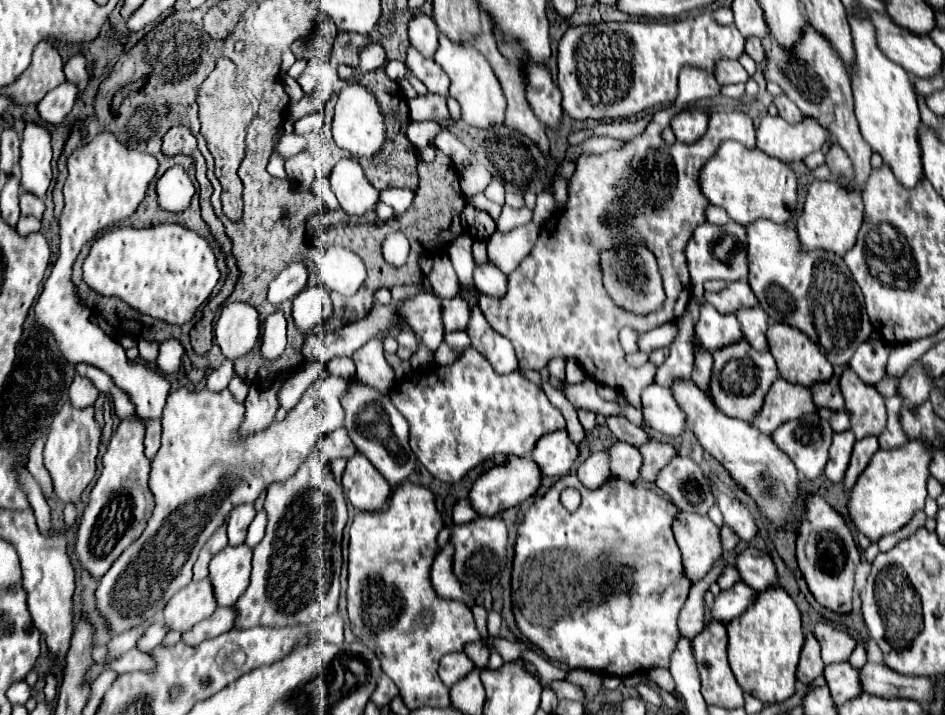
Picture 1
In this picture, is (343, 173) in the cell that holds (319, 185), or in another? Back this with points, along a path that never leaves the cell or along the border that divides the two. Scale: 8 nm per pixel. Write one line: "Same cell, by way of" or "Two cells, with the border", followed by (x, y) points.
Two cells, with the border (328, 176), (332, 192), (334, 193), (334, 196), (336, 196), (336, 198), (338, 199), (339, 207)

